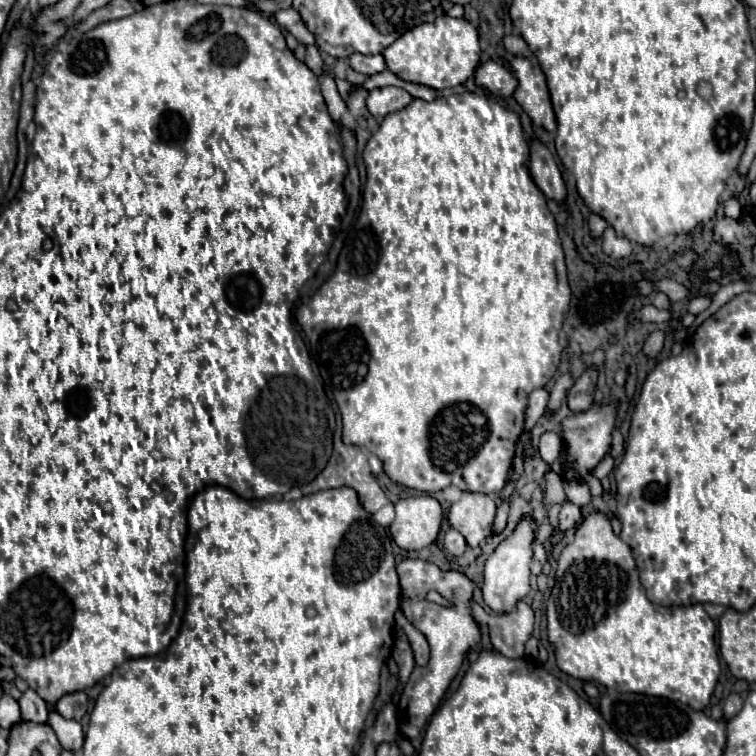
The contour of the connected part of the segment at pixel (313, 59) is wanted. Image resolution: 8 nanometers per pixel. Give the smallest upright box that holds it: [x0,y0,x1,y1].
[306,45,324,75]

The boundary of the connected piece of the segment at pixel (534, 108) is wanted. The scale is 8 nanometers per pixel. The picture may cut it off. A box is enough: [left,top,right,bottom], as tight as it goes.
[510,57,556,131]

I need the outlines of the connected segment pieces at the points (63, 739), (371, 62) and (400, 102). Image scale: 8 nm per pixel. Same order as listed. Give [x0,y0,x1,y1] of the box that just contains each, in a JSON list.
[[48,707,84,755],[350,53,386,75],[366,87,412,117]]

